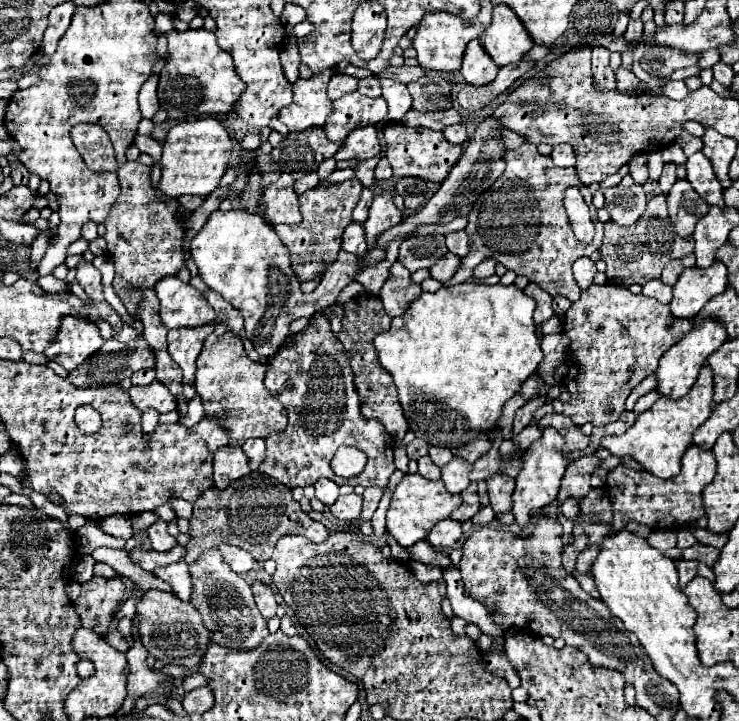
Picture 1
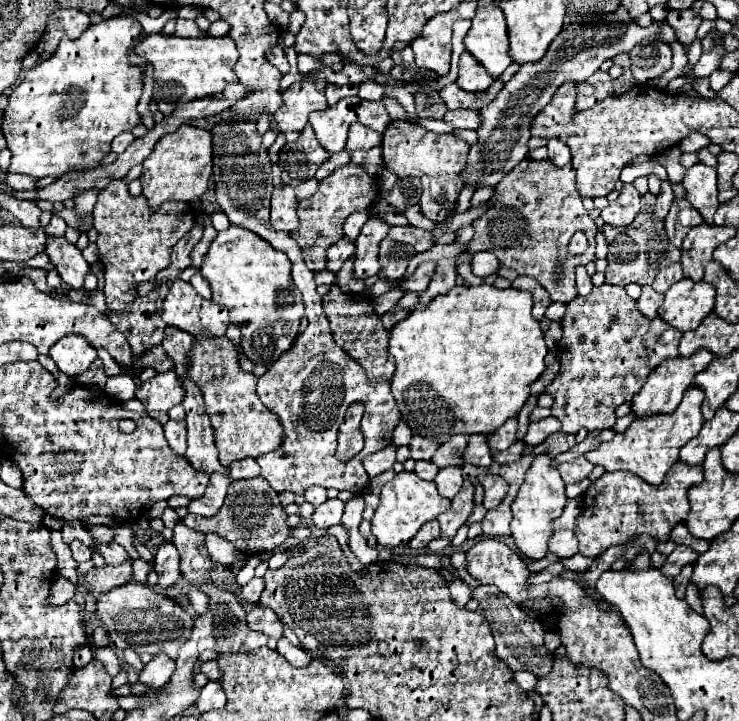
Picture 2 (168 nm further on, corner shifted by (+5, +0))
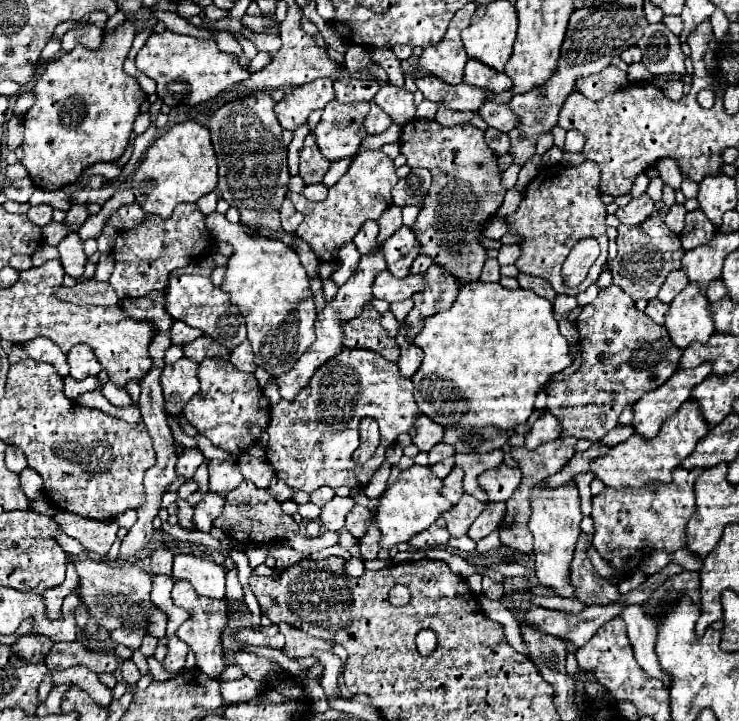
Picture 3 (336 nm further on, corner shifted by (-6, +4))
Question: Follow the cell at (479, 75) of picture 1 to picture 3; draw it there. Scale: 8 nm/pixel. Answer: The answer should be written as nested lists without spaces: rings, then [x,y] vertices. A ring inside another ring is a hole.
[[[477,59],[467,61],[463,81],[467,85],[475,85],[475,87],[481,87],[481,89],[487,89],[487,91],[493,91],[493,93],[503,93],[503,91],[513,87],[511,79],[505,73],[495,71],[491,67],[485,67]]]

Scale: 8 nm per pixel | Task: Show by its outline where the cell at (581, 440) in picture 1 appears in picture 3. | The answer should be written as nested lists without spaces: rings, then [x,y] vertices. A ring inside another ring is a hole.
[[[561,437],[533,451],[525,447],[513,447],[511,455],[523,473],[521,485],[533,487],[535,483],[539,483],[539,479],[545,479],[561,471],[569,457],[575,453],[575,443],[577,443],[575,437]]]

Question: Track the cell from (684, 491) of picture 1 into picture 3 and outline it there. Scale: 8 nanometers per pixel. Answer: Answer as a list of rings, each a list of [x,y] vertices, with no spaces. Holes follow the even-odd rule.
[[[677,467],[673,471],[673,481],[671,483],[655,483],[655,487],[605,487],[599,495],[593,497],[593,525],[595,525],[595,533],[593,533],[593,547],[599,551],[599,555],[611,563],[615,569],[619,569],[621,573],[629,575],[633,573],[641,559],[647,557],[649,553],[653,553],[655,549],[663,549],[667,553],[673,553],[681,547],[687,545],[687,521],[689,517],[695,513],[695,493],[693,493],[693,483],[695,479],[703,473],[703,469],[683,469]]]

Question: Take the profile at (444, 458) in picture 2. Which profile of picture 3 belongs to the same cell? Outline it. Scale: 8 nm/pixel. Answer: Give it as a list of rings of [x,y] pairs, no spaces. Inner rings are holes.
[[[439,443],[439,445],[435,445],[435,447],[429,451],[429,465],[437,463],[437,461],[441,461],[441,459],[445,459],[445,457],[453,457],[453,455],[457,455],[457,451],[455,451],[453,445]]]

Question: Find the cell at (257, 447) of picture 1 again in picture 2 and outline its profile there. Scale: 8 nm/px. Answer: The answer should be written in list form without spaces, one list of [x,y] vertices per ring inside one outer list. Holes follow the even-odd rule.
[[[242,459],[242,461],[230,463],[228,469],[232,479],[254,479],[260,475],[260,467],[254,459]]]

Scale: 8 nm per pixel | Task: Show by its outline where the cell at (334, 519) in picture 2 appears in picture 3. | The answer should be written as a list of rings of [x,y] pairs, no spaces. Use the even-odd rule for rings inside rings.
[[[333,497],[331,503],[327,503],[321,509],[321,523],[329,531],[339,531],[345,525],[345,517],[351,511],[355,501],[351,497]]]

